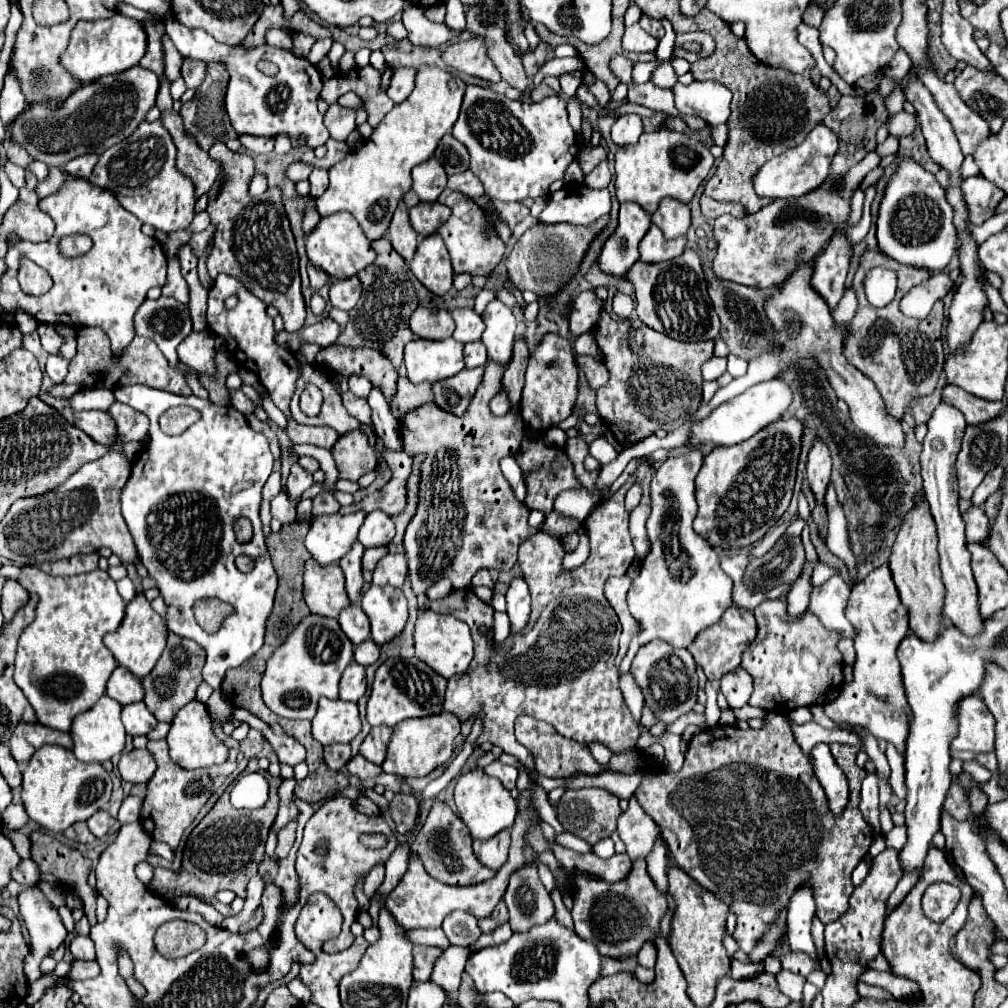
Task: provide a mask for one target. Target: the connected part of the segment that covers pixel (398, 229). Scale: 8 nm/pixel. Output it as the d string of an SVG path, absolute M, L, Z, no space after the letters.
M404 201L398 203L398 209L396 209L394 219L390 223L390 229L388 229L388 239L390 239L392 247L410 263L414 253L416 253L418 235L416 235L416 231L410 225L408 207L404 205Z

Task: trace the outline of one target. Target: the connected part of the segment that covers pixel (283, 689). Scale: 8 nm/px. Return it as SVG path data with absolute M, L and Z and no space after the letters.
M310 615L268 661L262 677L262 699L280 717L312 719L320 697L338 699L338 681L352 661L354 645L336 619Z

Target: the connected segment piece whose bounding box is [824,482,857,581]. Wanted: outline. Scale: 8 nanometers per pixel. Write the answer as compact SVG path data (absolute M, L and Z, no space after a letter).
M832 482L829 483L824 503L827 508L829 521L828 533L826 536L827 547L833 554L846 563L850 579L855 581L857 578L857 562L850 550L850 540L848 537L847 520L844 510L838 501Z

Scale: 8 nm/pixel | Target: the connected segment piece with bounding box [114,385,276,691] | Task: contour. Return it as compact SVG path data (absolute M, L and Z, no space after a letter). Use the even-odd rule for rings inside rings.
M128 385L114 391L116 399L134 407L136 411L142 411L150 419L150 441L146 449L138 455L138 459L132 465L132 475L128 477L124 489L122 489L122 517L130 529L130 535L134 539L134 545L138 549L142 565L148 569L150 577L154 577L160 585L160 593L168 607L168 629L176 635L188 637L196 641L200 647L206 649L206 665L202 669L202 679L214 689L220 691L222 677L228 669L240 667L246 659L250 659L264 643L264 623L270 615L274 591L276 591L276 573L268 555L268 549L264 545L262 535L262 523L258 517L260 501L262 501L262 487L268 481L274 457L270 453L268 439L262 433L256 433L246 417L238 413L232 405L220 407L212 401L204 401L200 397L178 397L174 393L166 393L160 389L150 389L146 385ZM176 405L188 405L200 411L200 419L190 425L184 433L170 437L162 433L158 425L158 417ZM246 517L252 523L252 539L248 543L238 543L234 533L234 521ZM238 555L248 555L254 559L256 569L250 573L242 573L236 569L234 559ZM198 599L220 599L230 603L236 613L230 615L222 629L216 635L208 635L194 619L192 607Z

